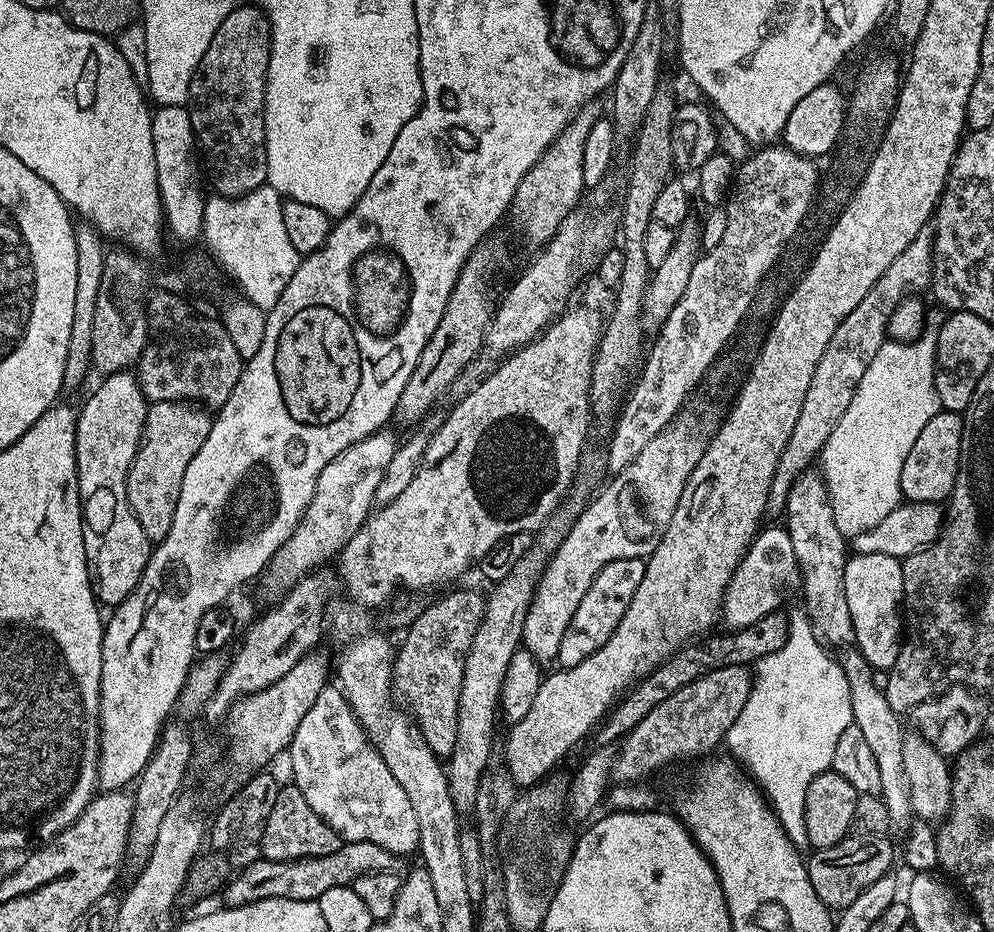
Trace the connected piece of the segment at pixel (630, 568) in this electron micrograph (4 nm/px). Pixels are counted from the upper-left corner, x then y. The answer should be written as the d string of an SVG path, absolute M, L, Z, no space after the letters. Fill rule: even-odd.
M618 558L618 562L610 562L602 566L598 578L586 590L586 598L578 602L578 610L574 610L574 618L570 618L570 626L566 626L566 634L562 638L562 646L558 646L556 660L560 668L573 668L578 662L586 662L586 658L604 646L607 640L618 629L619 622L626 614L630 600L638 590L638 582L642 582L644 560L638 558Z

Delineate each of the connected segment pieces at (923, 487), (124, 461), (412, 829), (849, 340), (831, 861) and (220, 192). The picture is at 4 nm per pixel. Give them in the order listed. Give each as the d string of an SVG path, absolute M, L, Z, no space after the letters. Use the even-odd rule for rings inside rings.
M941 410L923 427L914 446L910 446L910 454L906 454L906 462L902 462L900 495L905 501L914 504L940 504L951 496L954 478L958 474L963 425L961 413Z
M125 370L115 372L101 379L101 384L93 390L88 396L88 401L84 405L79 405L78 415L76 417L76 469L78 470L78 490L80 491L80 509L84 511L84 545L86 546L86 562L88 563L88 577L92 579L92 592L96 595L97 601L101 605L115 606L120 604L129 594L136 589L142 574L146 570L146 562L152 556L154 547L153 541L146 538L142 526L138 526L138 518L132 513L132 507L126 494L128 485L128 471L136 457L136 451L140 449L140 437L144 435L144 423L150 401L144 396L143 390L140 389L137 377L131 371Z
M326 686L318 694L314 706L306 710L306 718L298 722L298 730L294 730L292 743L286 749L287 756L292 763L291 783L302 790L310 810L345 841L374 842L398 858L419 849L418 814L414 814L406 790L390 774L390 766L386 766L376 745L368 739L339 687Z
M925 230L890 262L886 274L870 286L870 294L846 314L842 326L834 330L834 338L830 338L830 346L826 346L826 354L818 361L814 369L814 379L810 382L810 390L806 390L806 402L802 402L802 414L798 414L798 422L794 426L794 434L790 434L790 442L782 450L782 458L774 470L772 489L768 495L768 507L774 513L783 513L784 503L790 494L790 486L794 486L801 472L809 471L808 464L817 459L824 444L834 434L834 426L838 426L838 418L846 414L846 406L850 406L850 398L854 398L854 390L858 390L858 382L862 382L862 374L866 374L866 366L874 362L874 354L882 346L888 336L888 319L894 310L909 295L908 287L917 284L927 289L932 283L932 233Z
M849 834L829 848L815 849L807 857L810 886L814 886L814 894L830 910L842 910L870 886L870 882L878 882L878 878L889 875L892 864L892 844L889 837L865 834Z
M251 3L233 7L230 14L218 26L218 30L210 38L210 46L206 46L206 54L202 54L202 62L198 62L196 73L193 74L188 91L187 109L190 114L190 122L194 126L196 143L202 153L202 164L206 169L206 176L212 179L211 191L218 196L245 196L256 188L260 188L268 182L268 147L266 146L266 126L264 125L264 95L266 94L266 82L268 81L268 63L270 62L270 46L272 45L272 27L268 21L268 15Z

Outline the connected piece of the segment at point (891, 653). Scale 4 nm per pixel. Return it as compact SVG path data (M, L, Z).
M890 554L849 555L844 567L844 585L856 647L874 670L892 668L902 643L903 563Z

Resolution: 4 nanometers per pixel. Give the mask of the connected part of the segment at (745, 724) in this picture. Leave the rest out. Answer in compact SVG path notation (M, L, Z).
M797 610L796 613L791 613L788 616L788 637L782 650L766 654L754 665L752 689L746 698L746 706L742 706L738 718L734 718L730 726L726 737L726 748L728 744L729 750L732 751L731 759L755 781L757 788L763 792L764 799L771 804L772 811L780 819L780 825L797 846L808 844L804 817L806 790L810 790L810 782L814 782L818 774L831 769L834 746L838 746L842 730L846 730L846 726L851 724L853 723L850 682L846 682L846 674L839 659L818 639L818 633L813 628L812 621L808 619L807 612Z

